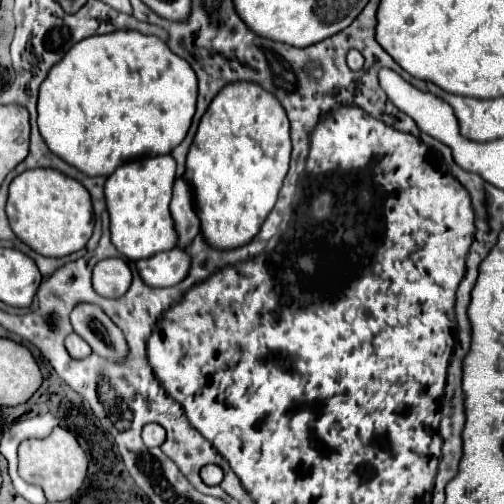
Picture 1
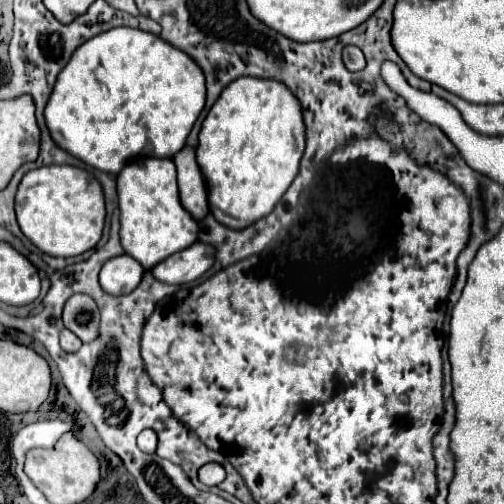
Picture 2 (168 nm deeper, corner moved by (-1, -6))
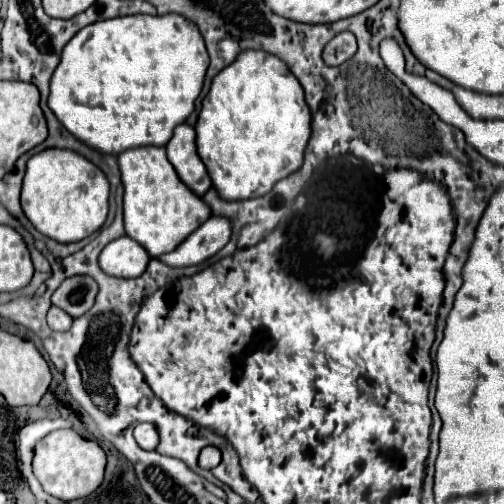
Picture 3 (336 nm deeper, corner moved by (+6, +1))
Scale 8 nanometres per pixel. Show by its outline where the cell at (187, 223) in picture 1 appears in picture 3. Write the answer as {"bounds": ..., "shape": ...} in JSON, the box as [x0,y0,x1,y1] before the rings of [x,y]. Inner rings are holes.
{"bounds":[166,124,212,196],"shape":[[[180,124],[174,128],[174,136],[172,140],[166,144],[166,152],[168,152],[168,160],[172,162],[172,166],[176,168],[180,180],[198,196],[204,196],[210,186],[212,180],[206,172],[204,162],[200,160],[198,152],[196,152],[196,132],[192,126],[188,124]]]}

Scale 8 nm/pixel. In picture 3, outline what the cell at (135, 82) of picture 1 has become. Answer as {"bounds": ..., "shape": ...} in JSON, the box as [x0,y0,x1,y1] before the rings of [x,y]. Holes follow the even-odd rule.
{"bounds":[48,14,208,154],"shape":[[[134,14],[134,16],[118,16],[118,18],[110,18],[110,20],[100,20],[96,24],[90,24],[88,28],[82,28],[64,48],[62,52],[62,62],[58,64],[52,82],[50,82],[50,98],[48,98],[48,106],[52,108],[52,112],[56,114],[56,118],[64,124],[64,128],[74,134],[76,138],[84,140],[84,144],[92,144],[94,150],[100,150],[102,154],[120,154],[128,148],[138,148],[138,146],[166,146],[168,140],[172,138],[172,132],[178,124],[186,122],[186,118],[194,112],[194,102],[200,96],[202,84],[204,84],[204,76],[208,70],[208,52],[206,52],[206,44],[204,38],[198,30],[198,26],[192,20],[186,20],[180,14],[164,14],[164,16],[148,16],[148,14]]]}

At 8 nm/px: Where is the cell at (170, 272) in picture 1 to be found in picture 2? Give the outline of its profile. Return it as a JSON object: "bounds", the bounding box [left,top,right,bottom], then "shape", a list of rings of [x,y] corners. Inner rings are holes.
{"bounds":[151,243,213,285],"shape":[[[193,243],[185,251],[179,251],[165,261],[157,263],[151,273],[157,281],[169,285],[183,285],[199,279],[213,265],[213,249],[205,243]]]}

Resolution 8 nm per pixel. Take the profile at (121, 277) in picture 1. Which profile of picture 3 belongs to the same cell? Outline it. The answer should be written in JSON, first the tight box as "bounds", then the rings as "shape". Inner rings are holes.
{"bounds":[100,236,150,278],"shape":[[[130,236],[112,240],[100,254],[100,266],[110,276],[136,278],[140,276],[150,262],[150,254]]]}

